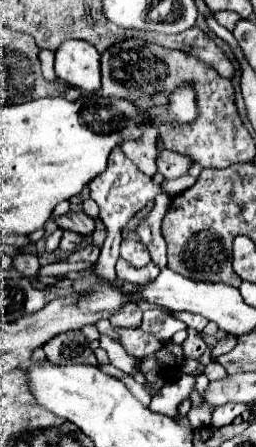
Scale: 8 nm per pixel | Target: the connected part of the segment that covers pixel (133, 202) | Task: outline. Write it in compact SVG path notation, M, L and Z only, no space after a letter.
M113 149L109 155L109 163L107 169L93 179L93 183L89 183L89 191L91 191L91 199L99 205L101 209L101 219L107 227L107 239L103 243L101 255L97 259L97 263L93 265L93 275L99 277L105 283L117 283L117 275L115 275L115 263L119 259L119 245L121 245L121 229L123 225L139 211L143 209L149 201L155 199L157 193L161 193L159 185L153 183L151 177L147 177L145 173L141 173L125 155L121 149Z

